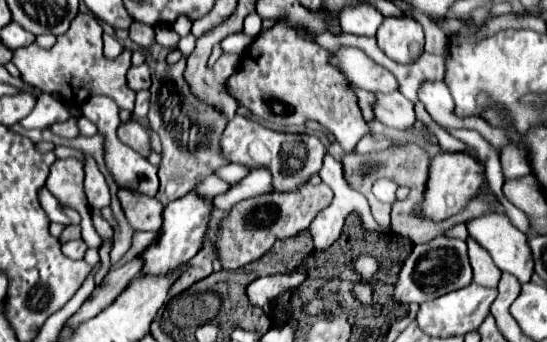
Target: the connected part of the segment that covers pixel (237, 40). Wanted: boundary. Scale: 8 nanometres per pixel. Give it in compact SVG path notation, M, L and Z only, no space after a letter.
M244 32L238 34L230 34L222 40L222 50L224 52L234 52L234 54L244 54L246 48L254 42L254 36L248 36Z

